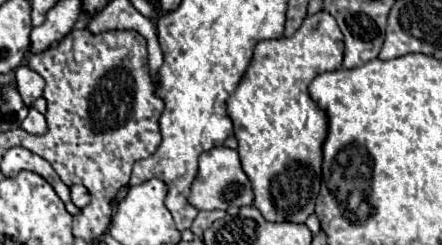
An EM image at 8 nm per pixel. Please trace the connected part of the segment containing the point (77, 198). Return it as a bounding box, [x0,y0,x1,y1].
[71,185,89,209]

